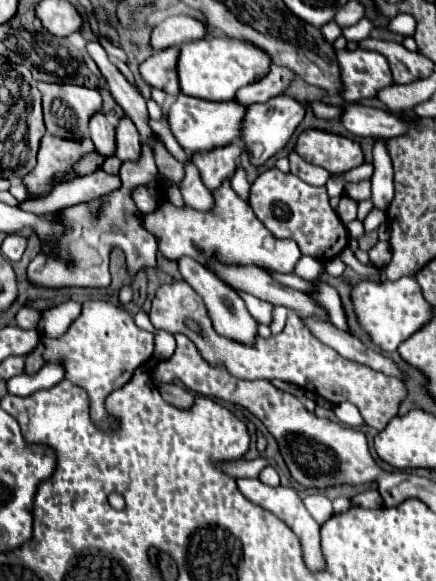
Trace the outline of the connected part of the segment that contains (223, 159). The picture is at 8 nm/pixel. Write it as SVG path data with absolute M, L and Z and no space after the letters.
M230 143L224 145L222 149L212 149L210 153L194 153L192 161L202 173L204 185L214 191L224 179L234 175L234 169L240 159L240 147Z

